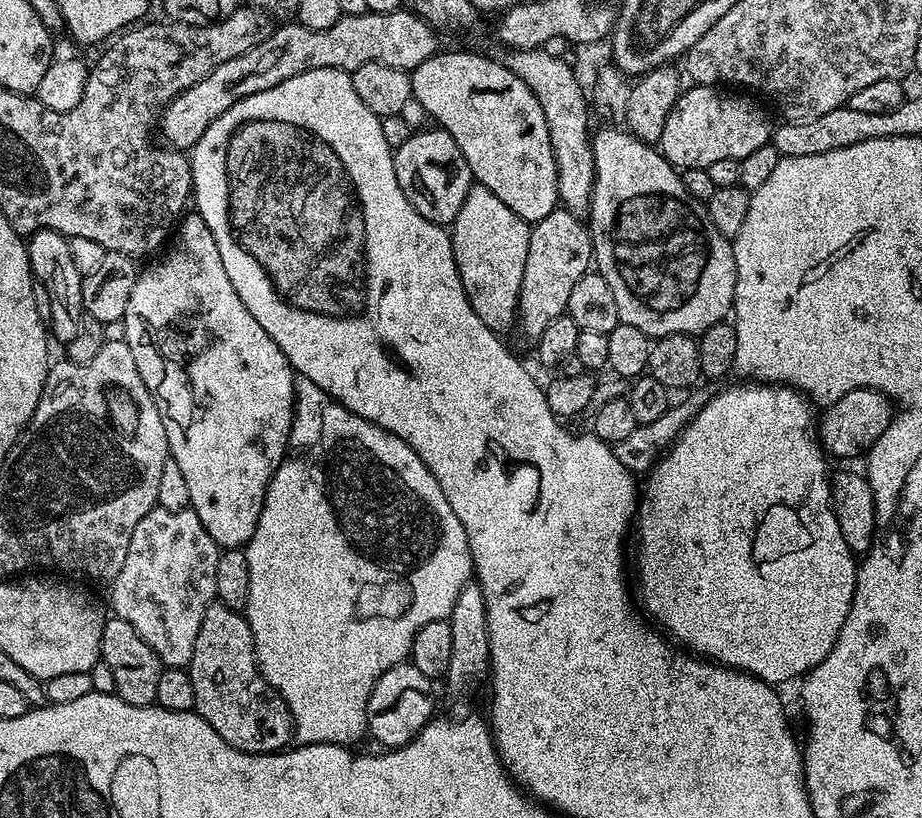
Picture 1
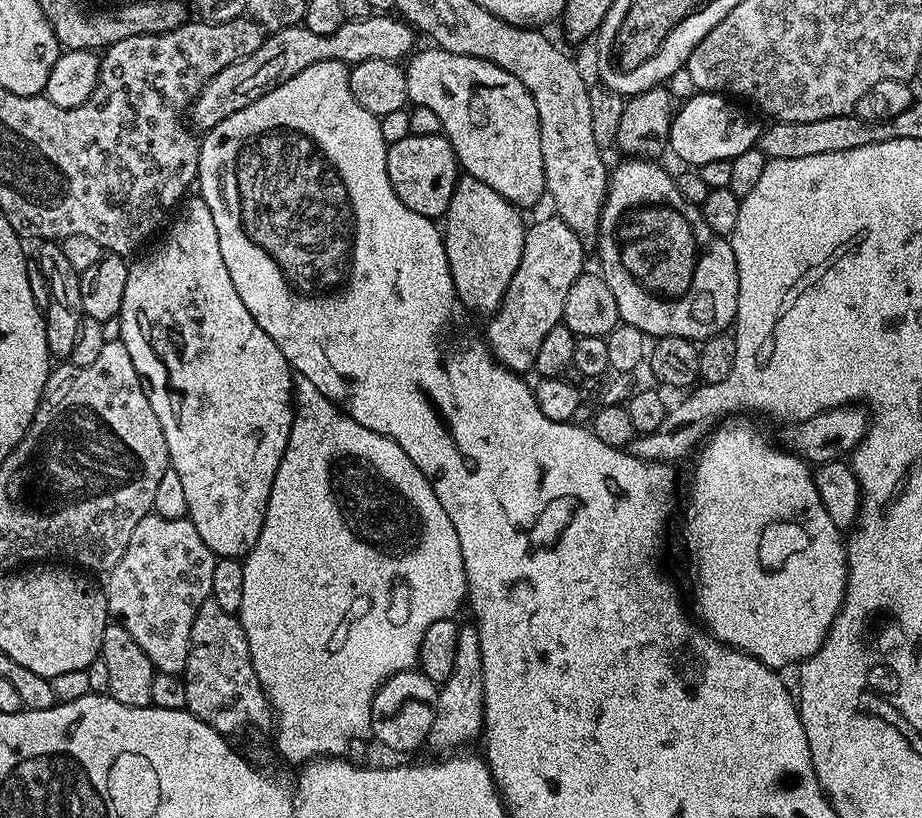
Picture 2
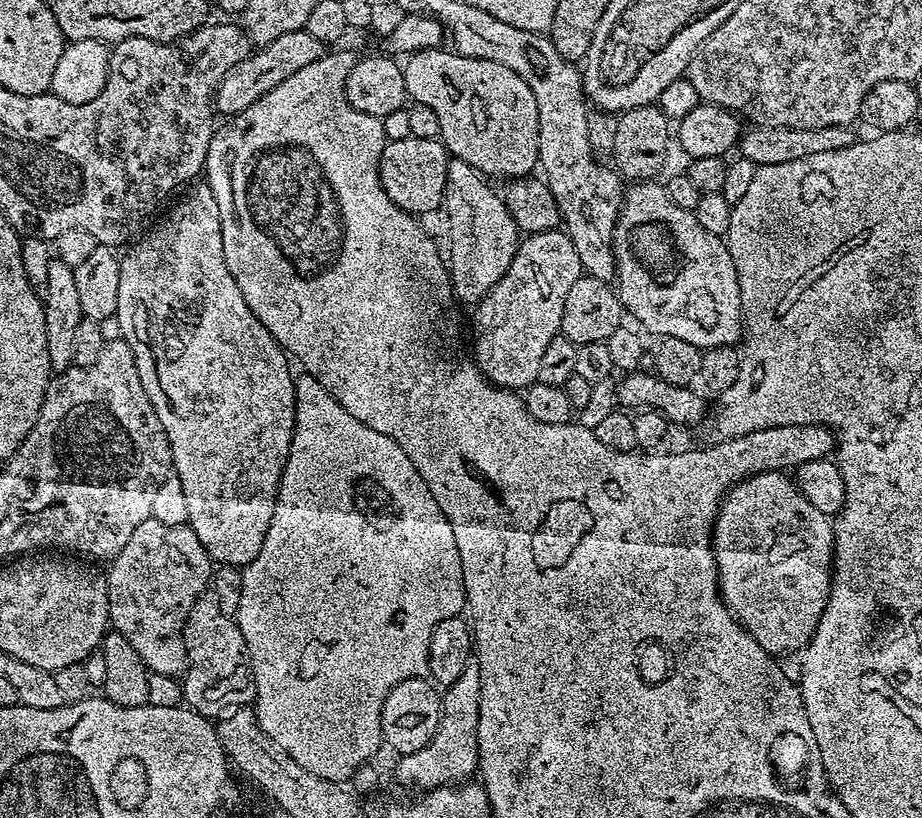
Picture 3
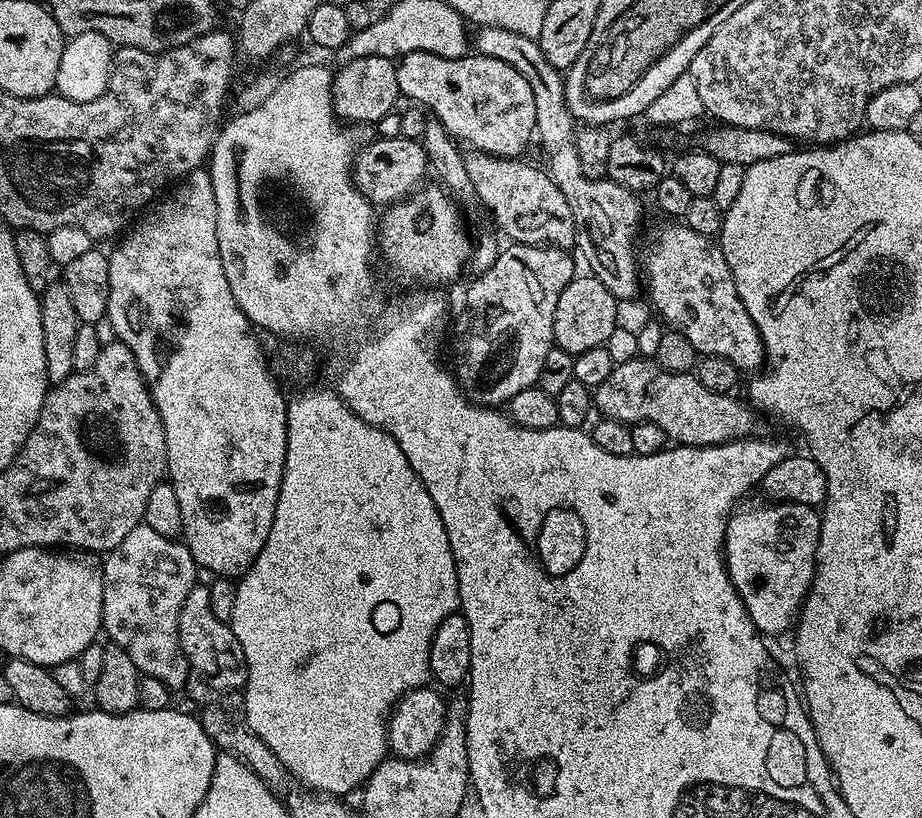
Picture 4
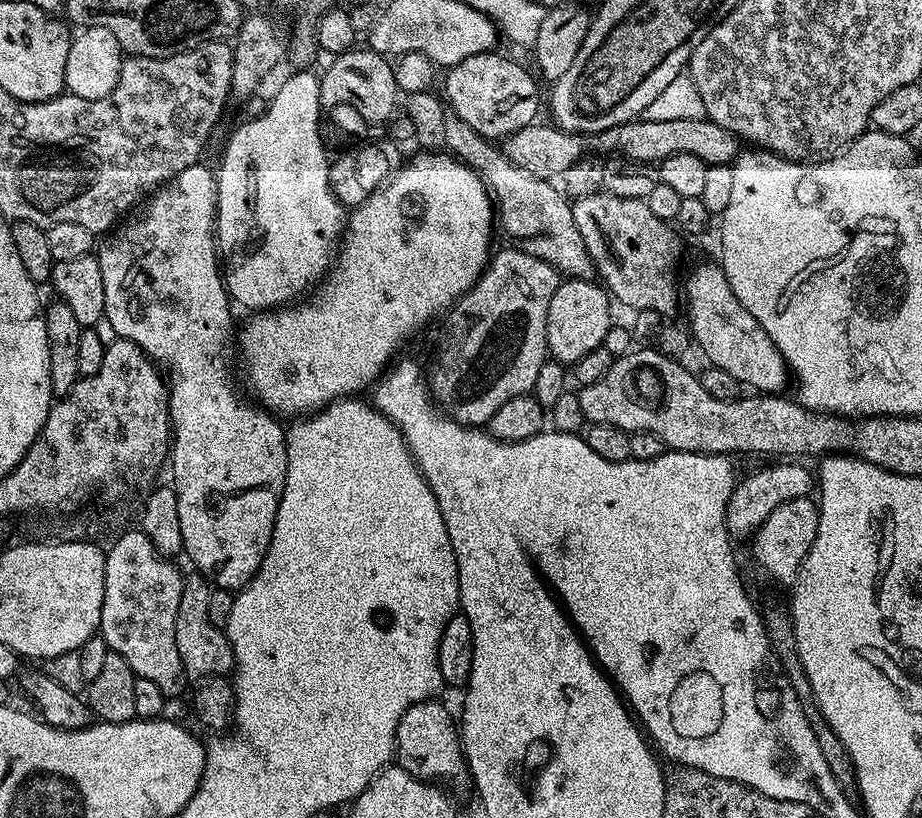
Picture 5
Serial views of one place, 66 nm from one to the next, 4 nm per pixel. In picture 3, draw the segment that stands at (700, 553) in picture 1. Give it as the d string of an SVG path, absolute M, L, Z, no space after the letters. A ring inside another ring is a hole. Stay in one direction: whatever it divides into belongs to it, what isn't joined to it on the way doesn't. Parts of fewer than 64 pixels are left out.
M762 472L757 476L750 476L746 480L740 480L734 487L729 488L724 495L724 501L720 503L720 509L716 515L716 526L712 529L712 553L716 559L716 578L720 581L720 598L728 607L745 630L762 646L762 650L773 654L780 652L792 652L803 649L812 637L818 624L818 618L828 601L828 591L832 585L832 520L822 510L814 510L810 502L798 491L791 475L779 472Z

